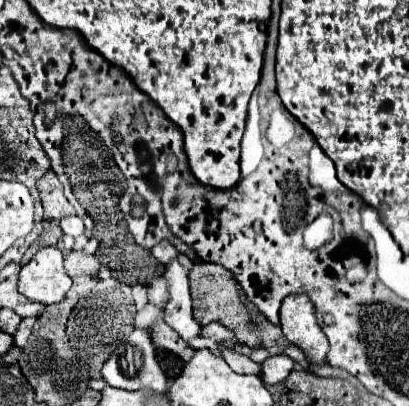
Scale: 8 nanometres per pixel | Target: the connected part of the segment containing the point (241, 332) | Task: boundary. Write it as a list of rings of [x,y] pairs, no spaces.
[[[221,267],[221,271],[191,271],[189,273],[189,287],[191,287],[191,299],[193,299],[193,317],[199,325],[207,325],[211,321],[217,321],[229,329],[235,331],[237,339],[249,347],[259,347],[259,337],[251,333],[251,315],[239,301],[239,289],[233,279],[233,275]]]

